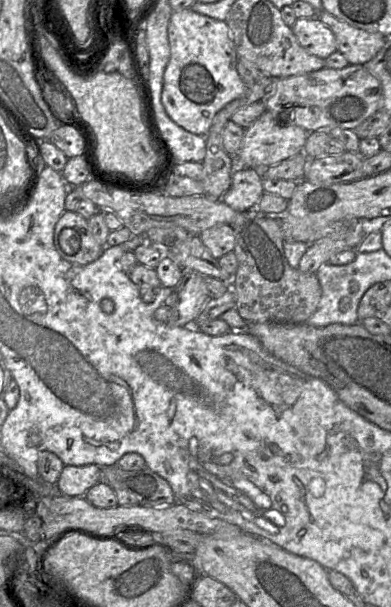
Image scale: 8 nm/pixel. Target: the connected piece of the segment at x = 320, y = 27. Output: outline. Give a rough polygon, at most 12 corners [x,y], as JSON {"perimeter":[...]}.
{"perimeter":[[317,16],[297,18],[299,44],[326,59],[338,50],[333,31]]}

